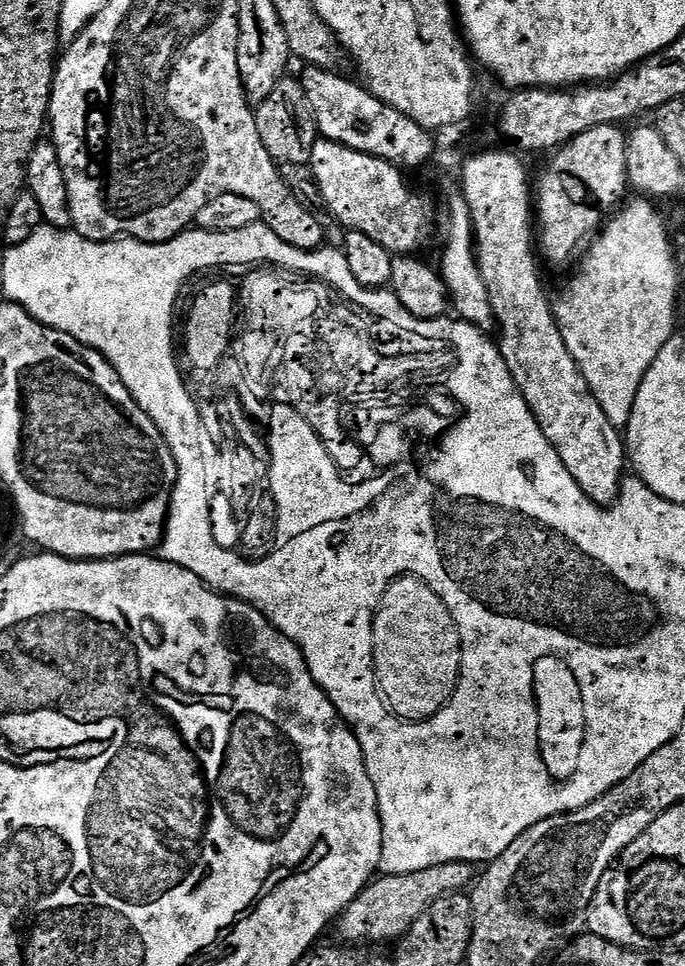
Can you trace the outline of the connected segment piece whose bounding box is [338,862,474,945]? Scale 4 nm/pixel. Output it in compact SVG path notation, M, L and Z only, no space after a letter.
M446 862L442 866L430 866L430 870L418 870L414 874L381 875L369 883L350 907L344 909L338 920L340 932L348 939L345 941L355 942L357 945L382 944L386 940L396 939L399 941L412 923L436 900L463 893L473 883L472 872L473 865Z

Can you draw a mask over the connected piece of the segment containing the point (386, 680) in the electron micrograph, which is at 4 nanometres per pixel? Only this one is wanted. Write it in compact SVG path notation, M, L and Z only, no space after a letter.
M415 576L393 580L379 600L372 618L372 645L380 695L395 715L412 722L430 720L448 705L460 680L458 626L444 599Z

